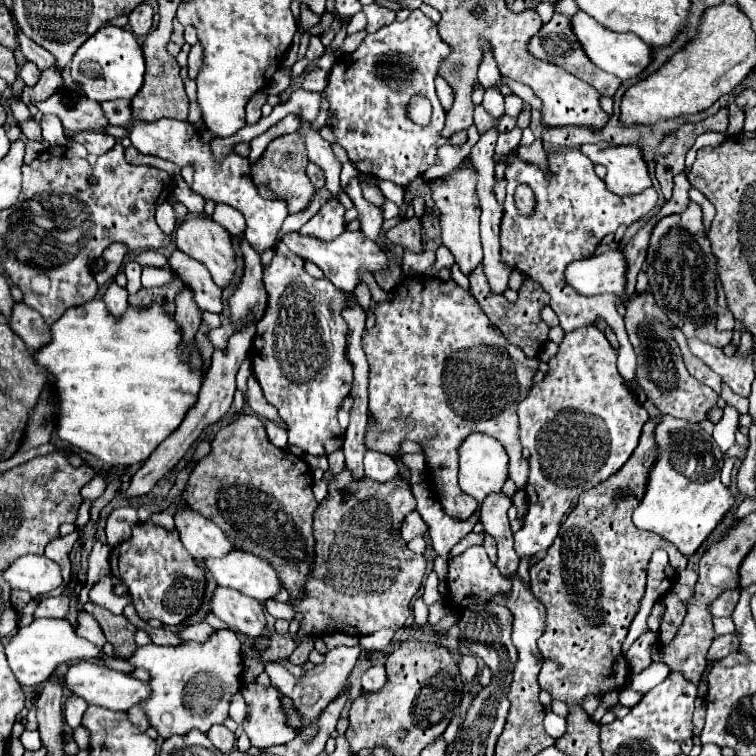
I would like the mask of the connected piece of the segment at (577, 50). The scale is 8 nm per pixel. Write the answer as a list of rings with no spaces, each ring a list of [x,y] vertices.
[[[556,12],[556,14],[552,16],[552,20],[550,20],[546,26],[542,26],[542,34],[536,34],[536,36],[530,40],[530,52],[532,52],[534,56],[538,56],[538,58],[542,58],[542,60],[548,60],[548,62],[552,62],[552,64],[564,68],[566,72],[578,76],[580,80],[588,82],[590,86],[594,86],[594,88],[596,88],[598,92],[602,92],[604,96],[616,94],[616,90],[618,90],[620,84],[622,84],[620,78],[616,78],[616,76],[612,76],[612,74],[608,74],[608,72],[602,72],[600,68],[596,68],[596,66],[588,60],[588,56],[584,54],[584,50],[582,50],[578,38],[576,38],[574,32],[572,32],[570,16],[566,16],[566,14],[558,14],[558,12]]]

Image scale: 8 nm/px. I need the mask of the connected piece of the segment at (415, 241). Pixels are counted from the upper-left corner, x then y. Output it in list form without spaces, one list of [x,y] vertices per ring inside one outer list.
[[[412,216],[412,218],[400,220],[400,224],[396,224],[394,228],[390,228],[390,230],[386,232],[386,238],[388,238],[392,244],[400,244],[400,246],[410,248],[412,252],[420,252],[420,250],[422,250],[420,230],[422,230],[420,218]]]

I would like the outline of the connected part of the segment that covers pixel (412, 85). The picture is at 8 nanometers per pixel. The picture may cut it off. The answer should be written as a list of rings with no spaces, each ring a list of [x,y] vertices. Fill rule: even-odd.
[[[412,10],[408,20],[396,20],[390,26],[380,28],[380,32],[368,34],[356,52],[344,54],[334,62],[324,94],[328,96],[330,112],[336,112],[334,136],[338,144],[348,152],[348,158],[358,168],[358,172],[372,174],[380,180],[392,180],[400,186],[408,186],[416,176],[422,176],[430,166],[438,164],[436,144],[440,140],[446,112],[442,110],[442,104],[436,96],[434,78],[442,58],[448,56],[448,52],[450,48],[448,44],[444,44],[444,40],[440,40],[436,24],[420,10]],[[416,92],[424,92],[424,96],[432,102],[432,120],[428,126],[419,126],[404,116],[406,98],[414,96]]]

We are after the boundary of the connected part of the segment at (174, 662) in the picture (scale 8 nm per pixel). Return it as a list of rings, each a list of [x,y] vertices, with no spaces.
[[[230,630],[214,632],[206,644],[184,642],[180,646],[156,646],[156,644],[142,646],[130,662],[136,666],[144,666],[150,672],[152,698],[140,704],[150,718],[150,726],[156,728],[162,738],[170,738],[174,734],[186,734],[190,730],[200,730],[206,734],[210,726],[222,724],[228,718],[228,706],[230,706],[232,696],[242,688],[244,664],[242,664],[240,654],[242,654],[242,644],[238,636]]]

